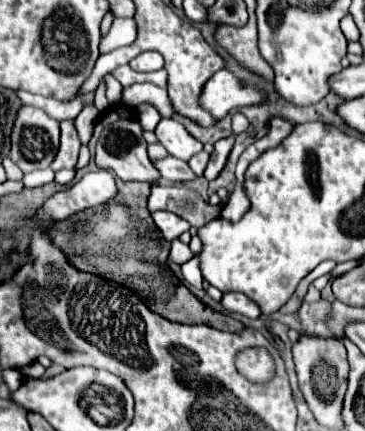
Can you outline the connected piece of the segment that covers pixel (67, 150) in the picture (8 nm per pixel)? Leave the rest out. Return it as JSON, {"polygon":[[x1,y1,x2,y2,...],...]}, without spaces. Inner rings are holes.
{"polygon":[[74,120,60,122,60,130,62,130,60,150,54,158,54,162,50,164,50,168,54,172,62,170,62,168,74,168,78,162,78,152,80,152,80,140,78,140,78,132,74,128]]}

